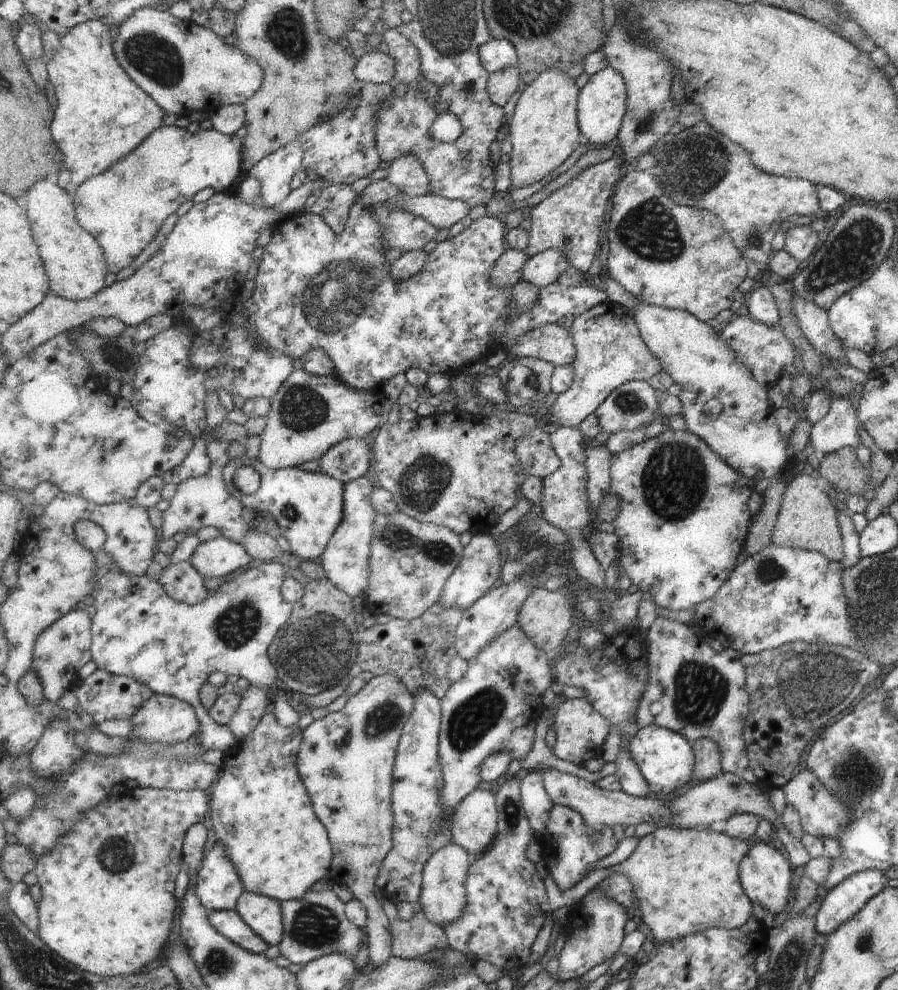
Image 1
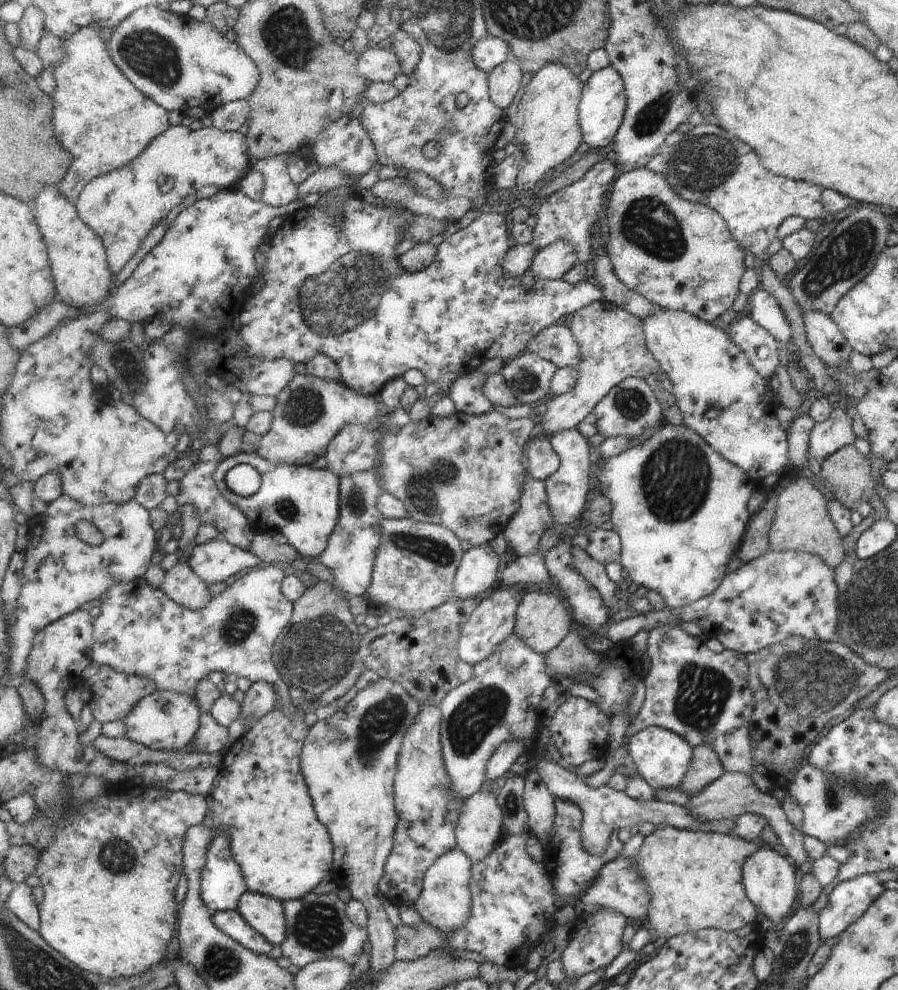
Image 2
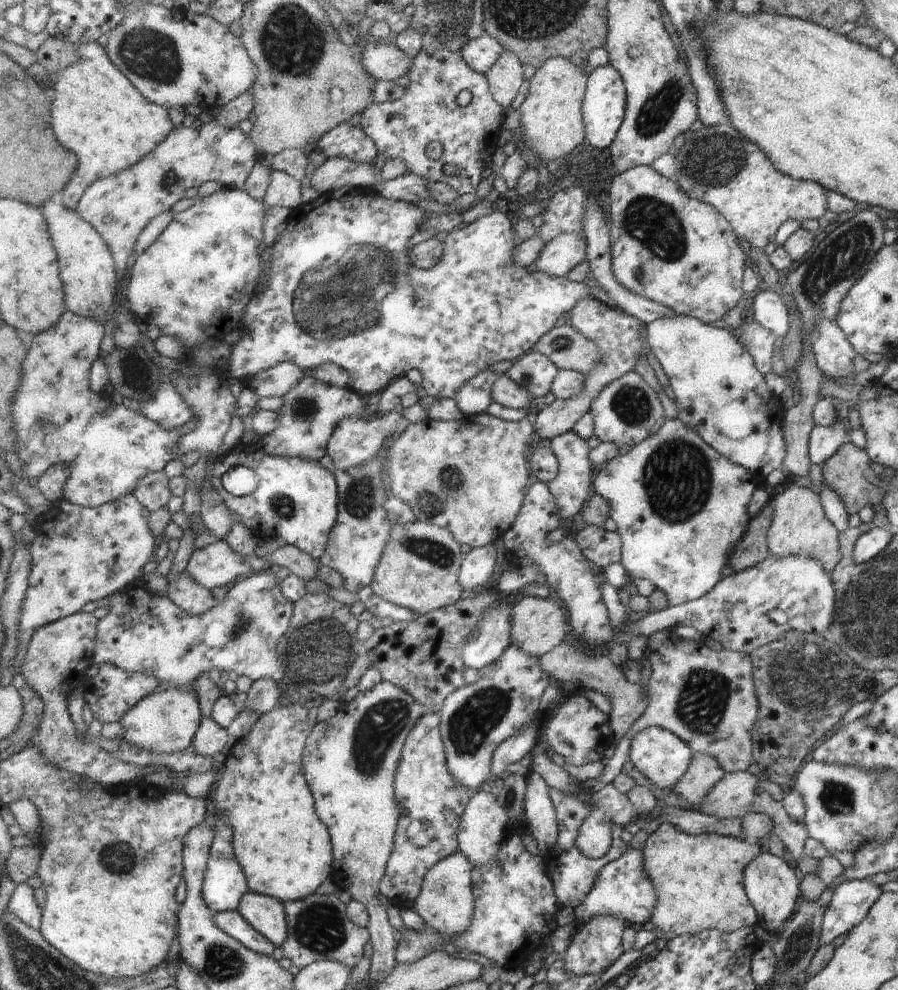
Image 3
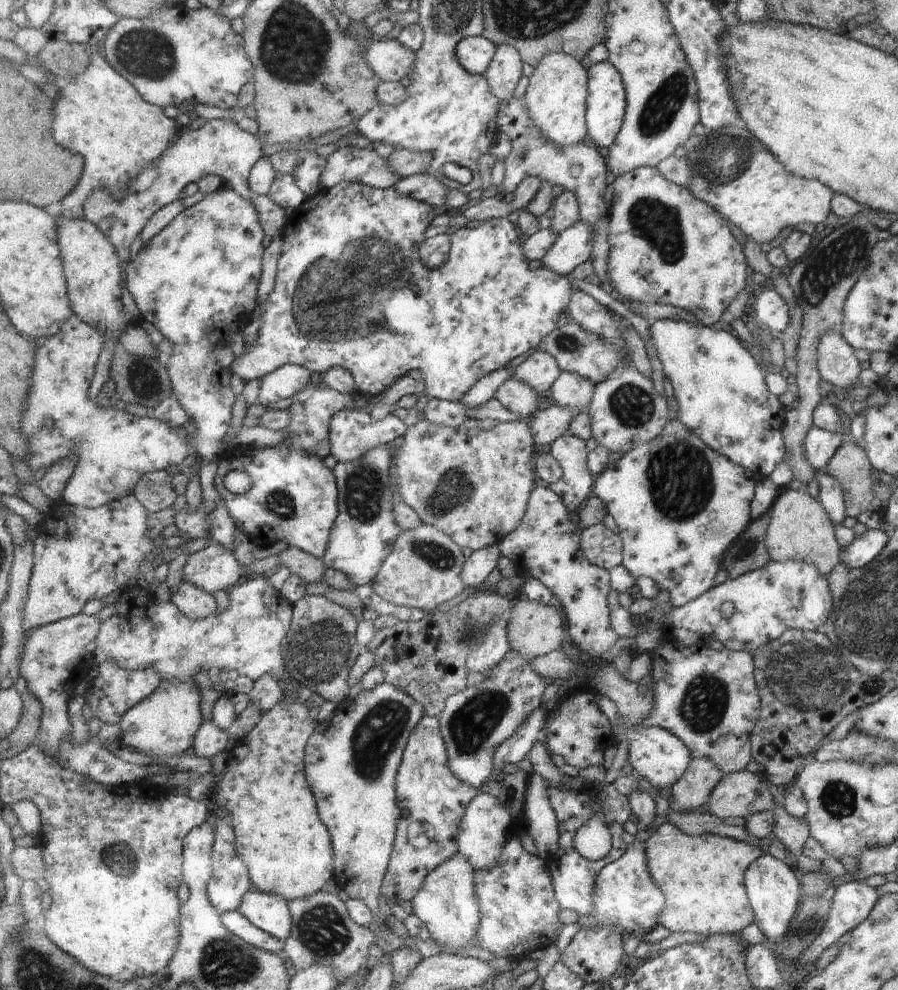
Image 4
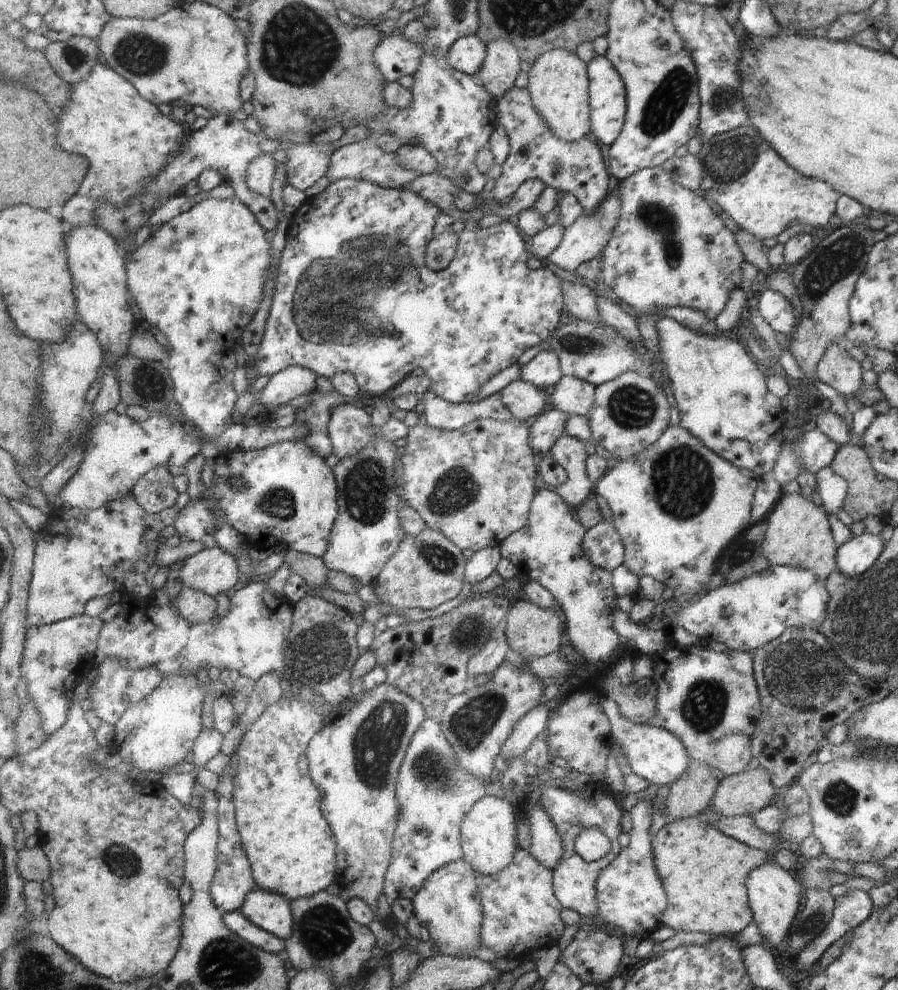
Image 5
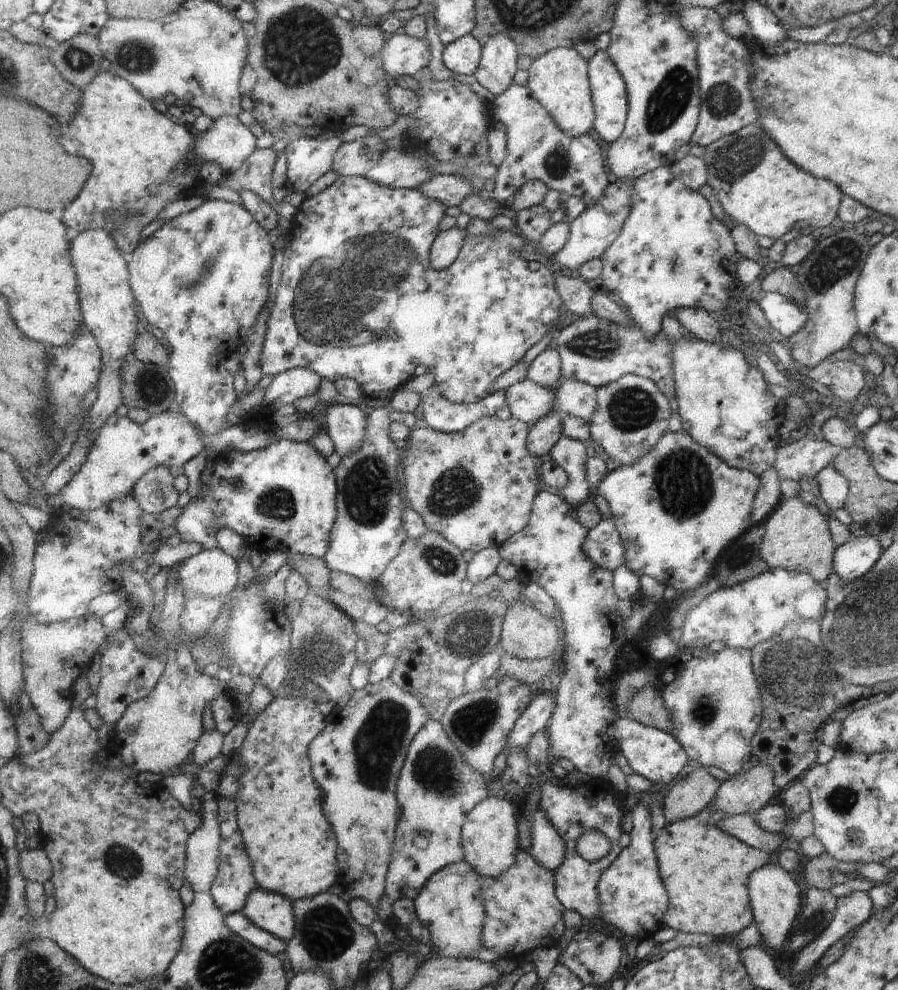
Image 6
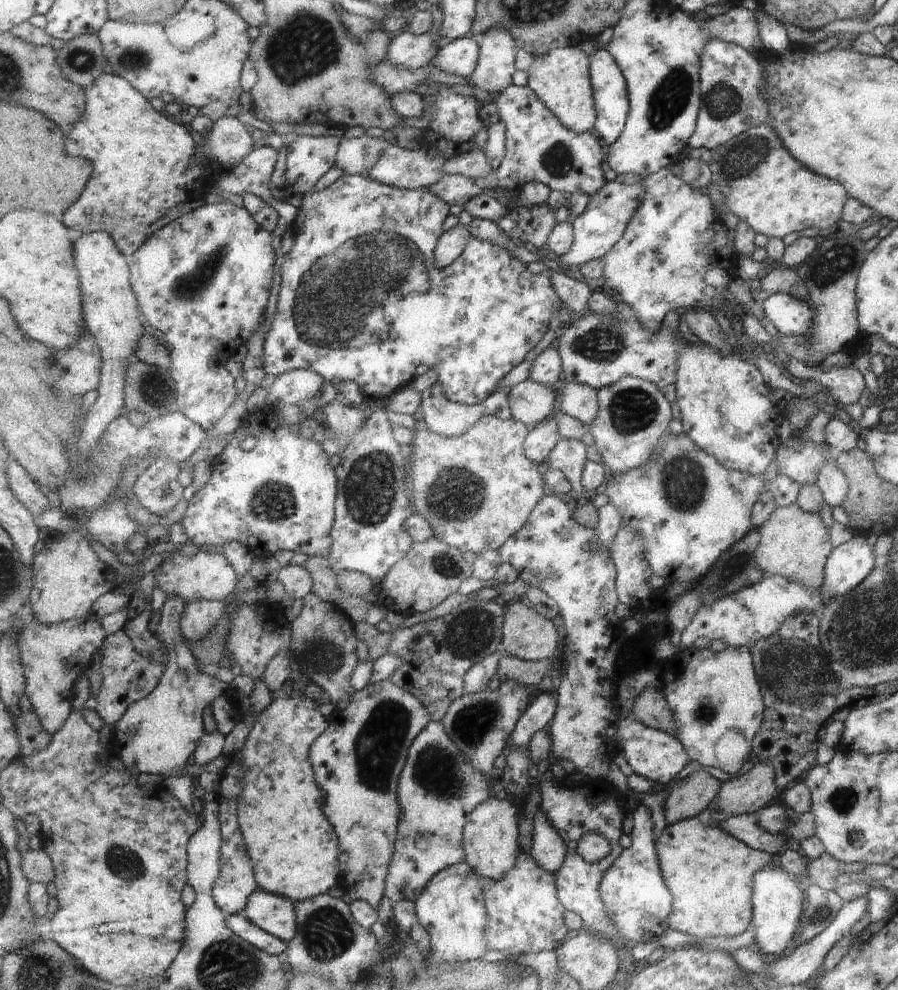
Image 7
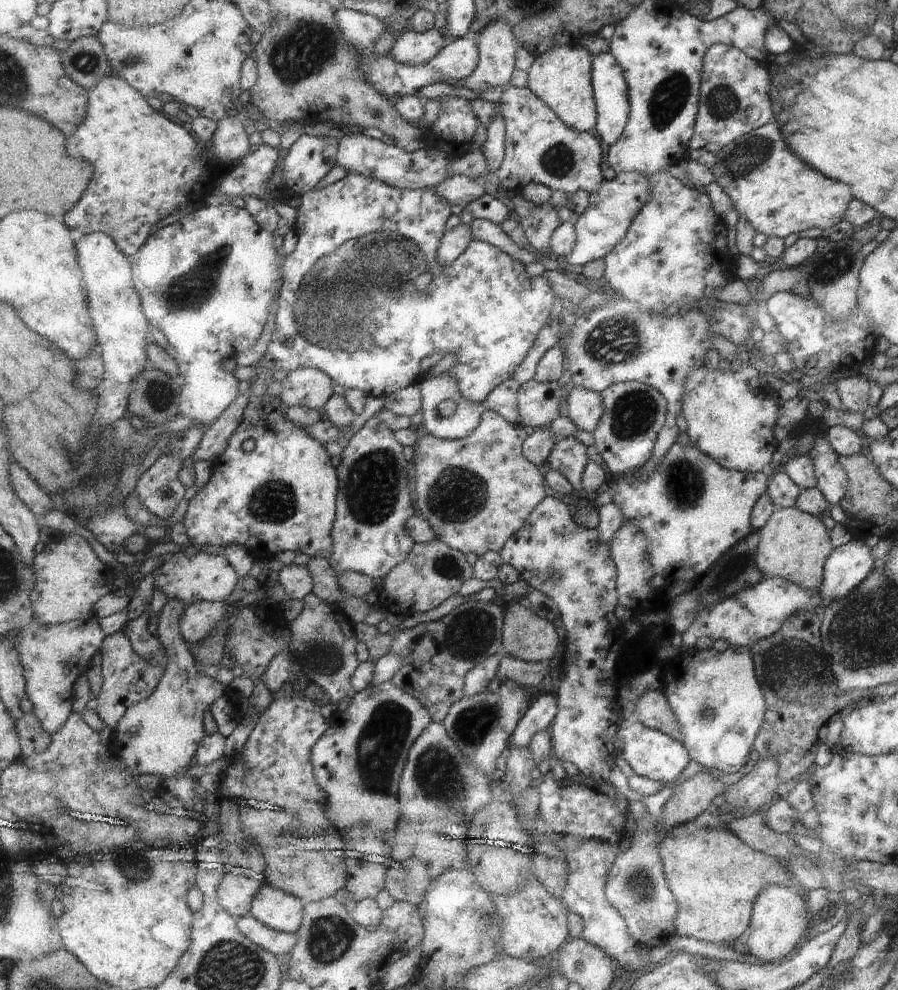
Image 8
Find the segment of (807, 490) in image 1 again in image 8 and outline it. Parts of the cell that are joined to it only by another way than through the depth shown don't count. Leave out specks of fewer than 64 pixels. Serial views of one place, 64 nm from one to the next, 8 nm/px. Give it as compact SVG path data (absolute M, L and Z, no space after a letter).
M795 507L775 508L758 530L759 538L753 561L755 568L765 578L779 577L805 590L817 590L821 584L825 559L834 549L829 542L828 531L820 519Z

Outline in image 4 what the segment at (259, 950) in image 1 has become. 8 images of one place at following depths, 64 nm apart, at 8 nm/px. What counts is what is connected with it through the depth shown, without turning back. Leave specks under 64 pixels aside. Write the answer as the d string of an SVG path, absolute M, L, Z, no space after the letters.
M239 910L225 912L220 918L228 932L235 934L250 946L275 955L285 949L285 942L254 926Z

